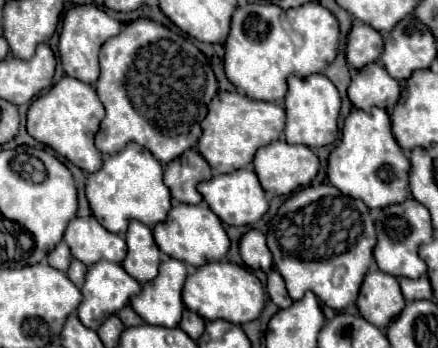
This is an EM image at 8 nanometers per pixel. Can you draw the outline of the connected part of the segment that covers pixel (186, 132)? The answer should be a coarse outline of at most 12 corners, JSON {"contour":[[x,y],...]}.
{"contour":[[139,18],[101,46],[101,154],[161,164],[197,144],[217,80]]}

